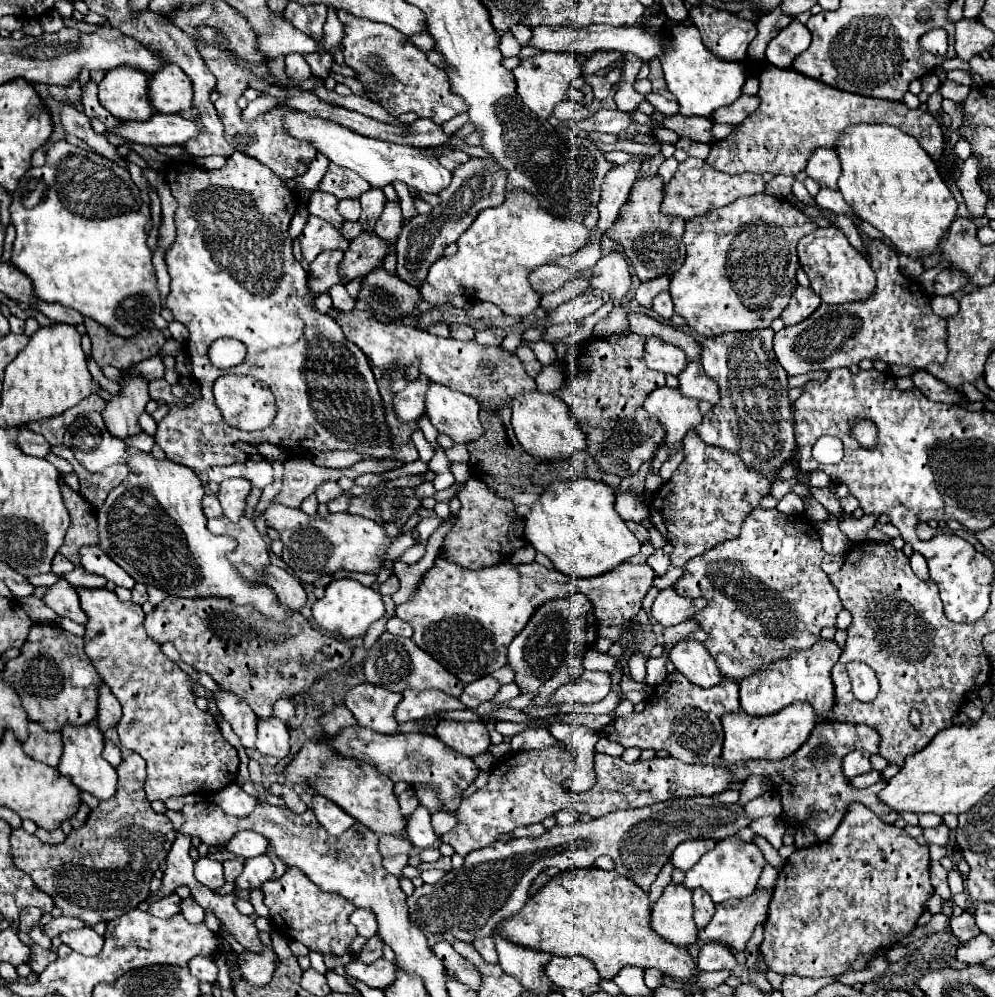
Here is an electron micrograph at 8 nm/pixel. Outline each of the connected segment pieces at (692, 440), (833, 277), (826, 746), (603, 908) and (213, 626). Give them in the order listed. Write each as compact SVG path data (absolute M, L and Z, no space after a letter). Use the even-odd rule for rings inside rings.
M688 431L684 439L684 461L670 481L652 493L648 505L650 523L674 545L670 555L672 565L684 567L692 557L702 555L710 547L738 537L742 521L758 507L760 499L770 493L770 485L764 475L742 465L738 455L718 447L706 447L694 431Z
M826 227L812 231L810 235L798 241L798 257L810 279L810 287L822 297L824 303L844 303L850 299L866 299L870 291L874 291L874 271L868 259L856 251L846 235L838 227Z
M820 721L806 743L792 754L792 757L784 758L781 761L752 760L728 764L726 767L734 775L734 783L746 781L750 775L763 775L770 778L776 790L779 789L779 796L782 803L782 819L784 821L794 821L794 827L800 829L810 829L816 833L820 841L826 841L842 821L842 811L846 811L848 803L860 801L870 811L874 811L884 823L894 823L896 813L890 811L880 799L878 791L882 791L886 786L886 781L879 780L874 785L857 789L846 783L842 775L842 759L844 755L856 749L864 749L870 754L878 754L878 733L872 727L866 727L862 723L852 725L852 723L840 723L840 721Z
M596 867L590 869L574 869L574 871L560 871L552 877L534 897L526 901L526 907L504 921L504 935L520 945L540 949L552 955L584 955L592 959L596 971L602 979L614 979L616 973L626 967L634 965L640 969L660 969L664 975L672 977L674 981L690 981L696 975L696 963L690 955L690 947L678 947L666 939L662 939L650 925L650 899L648 893L642 891L634 881L622 877L616 871L602 871Z
M168 595L154 607L152 613L146 615L144 629L152 641L160 645L172 643L180 651L184 663L192 665L196 671L208 673L222 689L244 699L260 719L272 717L272 705L276 699L292 699L304 693L304 689L308 689L316 677L324 675L330 669L342 667L352 655L350 647L344 641L312 629L310 621L300 613L294 613L294 619L290 623L270 623L270 619L262 619L262 615L250 611L250 607L234 607L234 603L224 599L180 599ZM284 657L288 659L286 665L270 663L270 659Z

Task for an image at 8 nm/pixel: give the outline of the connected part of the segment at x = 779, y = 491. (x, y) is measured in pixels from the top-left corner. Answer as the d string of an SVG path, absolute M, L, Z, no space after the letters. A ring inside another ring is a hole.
M805 472L803 477L801 478L794 478L794 479L789 479L785 481L777 481L774 482L772 485L771 493L770 495L773 496L775 499L780 500L786 493L791 491L791 488L796 485L800 484L803 482L809 482L810 478L810 472Z

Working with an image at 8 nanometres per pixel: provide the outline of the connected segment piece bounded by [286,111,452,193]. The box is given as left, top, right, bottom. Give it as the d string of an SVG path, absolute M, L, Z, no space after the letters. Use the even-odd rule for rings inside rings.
M300 111L286 115L286 129L290 135L300 137L300 139L308 139L310 143L314 143L314 147L322 155L326 155L332 163L356 171L360 177L364 177L376 189L392 185L394 181L402 181L416 191L440 193L442 189L446 189L450 185L452 173L448 169L444 169L434 157L420 153L412 145L398 145L392 141L364 137L364 135L354 133L342 125L336 125L332 121L324 121L318 117L310 117L310 115L300 113Z

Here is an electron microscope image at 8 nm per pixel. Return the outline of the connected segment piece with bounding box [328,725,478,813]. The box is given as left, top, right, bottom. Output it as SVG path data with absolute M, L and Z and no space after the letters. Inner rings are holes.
M354 725L354 727L346 727L340 735L328 741L338 753L378 767L384 775L394 779L394 783L408 781L412 787L416 787L418 783L434 783L434 787L438 787L438 793L442 795L446 809L452 813L460 807L462 791L468 789L478 777L476 763L470 757L444 745L436 735L422 735L422 733L382 735Z

